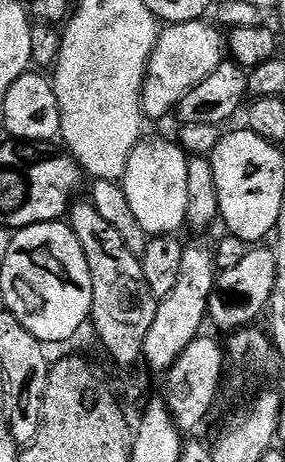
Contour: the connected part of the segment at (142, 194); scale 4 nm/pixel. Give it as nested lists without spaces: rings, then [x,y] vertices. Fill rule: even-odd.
[[[146,140],[140,141],[137,144],[130,154],[130,158],[128,160],[128,164],[126,166],[125,174],[121,179],[121,183],[123,185],[123,189],[126,192],[126,197],[129,199],[129,206],[132,207],[133,214],[136,215],[137,220],[141,222],[142,228],[147,232],[149,236],[162,236],[162,235],[174,235],[178,233],[178,229],[182,226],[186,225],[187,221],[187,212],[188,212],[188,155],[186,154],[185,150],[181,148],[178,143],[174,141],[165,142],[163,140]]]

